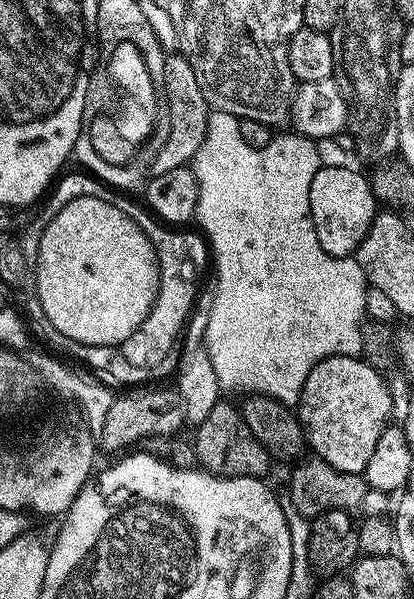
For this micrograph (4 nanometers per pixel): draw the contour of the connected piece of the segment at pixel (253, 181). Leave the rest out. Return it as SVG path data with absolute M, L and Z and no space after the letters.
M218 110L212 111L207 123L205 142L201 142L201 150L197 150L193 161L193 171L199 183L195 220L200 224L198 227L209 245L213 268L215 264L215 293L212 294L211 300L209 299L204 340L209 350L210 361L213 362L215 379L224 389L241 388L241 392L245 394L259 392L262 396L271 396L285 405L295 406L299 403L305 378L309 378L309 370L313 370L317 362L330 356L359 356L362 353L363 332L359 329L359 323L365 320L365 292L369 285L363 278L361 266L354 258L331 257L321 248L317 234L314 232L314 224L310 216L309 188L313 176L321 167L319 152L315 149L318 148L316 141L298 134L290 134L291 136L275 134L272 135L269 146L254 148L249 146L249 142L245 142L245 138L241 138L239 122L238 116Z

